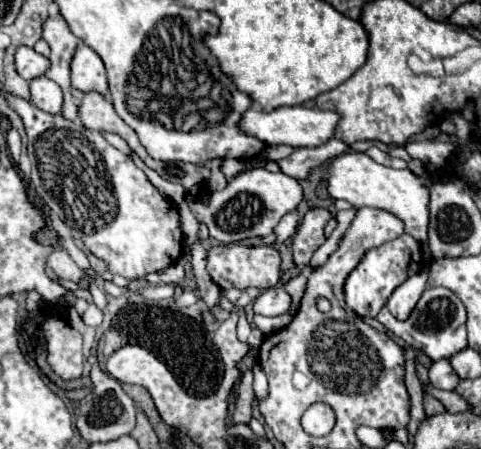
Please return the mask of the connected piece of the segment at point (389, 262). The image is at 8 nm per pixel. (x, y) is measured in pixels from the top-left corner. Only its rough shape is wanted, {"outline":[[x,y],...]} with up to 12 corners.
{"outline":[[409,233],[369,249],[345,281],[345,301],[375,317],[423,263]]}

